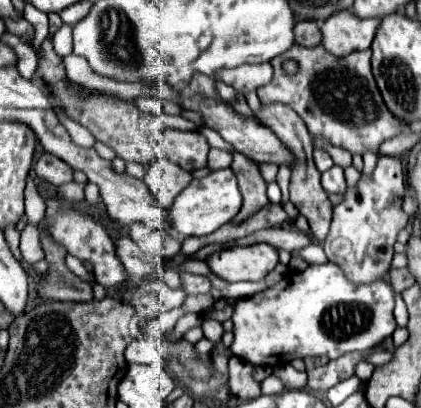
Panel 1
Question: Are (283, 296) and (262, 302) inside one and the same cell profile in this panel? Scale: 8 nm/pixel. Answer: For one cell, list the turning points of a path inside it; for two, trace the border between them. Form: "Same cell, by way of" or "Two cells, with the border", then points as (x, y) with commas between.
Same cell, by way of (276, 304)

